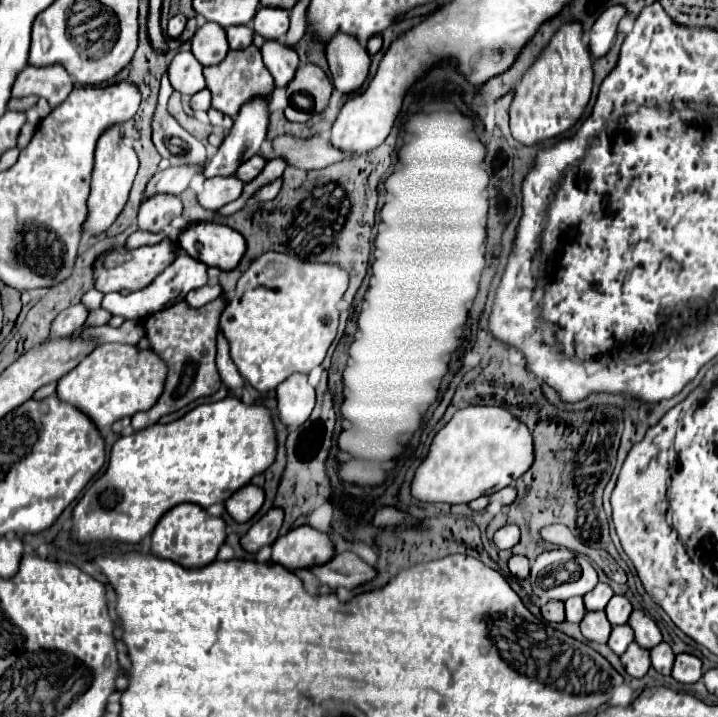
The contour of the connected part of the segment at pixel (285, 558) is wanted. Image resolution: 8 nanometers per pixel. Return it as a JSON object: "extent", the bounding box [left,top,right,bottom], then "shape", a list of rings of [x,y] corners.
{"extent":[272,524,334,570],"shape":[[[302,524],[280,536],[272,544],[272,562],[290,570],[310,568],[312,564],[326,564],[334,556],[334,544],[328,534]]]}

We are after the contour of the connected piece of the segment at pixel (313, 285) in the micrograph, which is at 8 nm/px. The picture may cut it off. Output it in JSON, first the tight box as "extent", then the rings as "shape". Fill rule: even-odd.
{"extent":[220,252,348,392],"shape":[[[266,252],[264,256],[260,256],[258,260],[252,262],[252,266],[248,268],[248,272],[244,272],[244,276],[238,280],[238,286],[236,286],[236,294],[234,298],[230,298],[228,306],[224,308],[222,316],[220,316],[220,330],[224,334],[224,338],[228,340],[230,344],[230,356],[238,368],[238,372],[242,374],[242,378],[252,386],[256,388],[258,392],[270,392],[274,390],[280,382],[284,382],[288,376],[300,372],[300,374],[308,374],[312,368],[320,366],[334,336],[336,336],[336,330],[338,330],[338,302],[342,298],[342,294],[346,292],[348,288],[348,274],[334,266],[334,264],[318,264],[318,262],[302,262],[298,258],[292,258],[292,256],[286,256],[286,254],[278,254],[278,252]]]}

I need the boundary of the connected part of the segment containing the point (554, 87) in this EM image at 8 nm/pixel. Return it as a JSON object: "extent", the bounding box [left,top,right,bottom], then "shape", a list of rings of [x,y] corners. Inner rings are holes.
{"extent":[510,20,592,144],"shape":[[[580,20],[564,22],[550,44],[534,58],[532,66],[516,84],[510,104],[510,130],[522,144],[536,144],[574,126],[582,116],[592,92],[592,54],[584,44],[584,30]]]}

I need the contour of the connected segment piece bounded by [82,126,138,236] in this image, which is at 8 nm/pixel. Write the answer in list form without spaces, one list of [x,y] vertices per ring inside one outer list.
[[[118,126],[108,128],[108,132],[104,132],[104,136],[100,136],[98,146],[96,146],[92,190],[88,196],[88,218],[82,224],[82,234],[98,236],[112,226],[112,222],[118,218],[118,214],[122,212],[122,208],[128,200],[136,170],[138,170],[138,156],[134,152],[134,148],[122,140]]]

